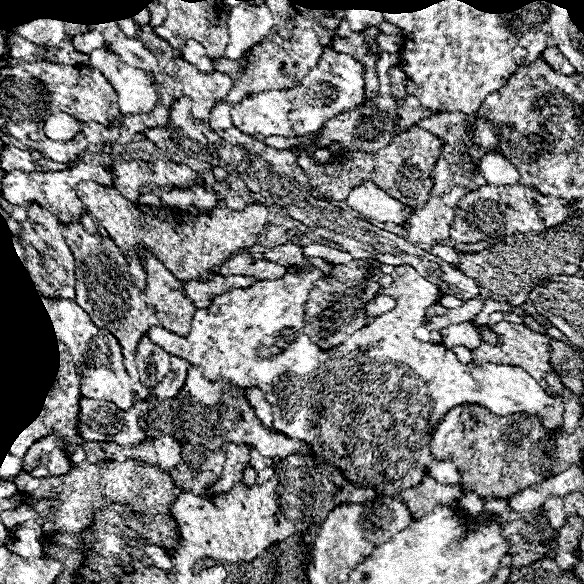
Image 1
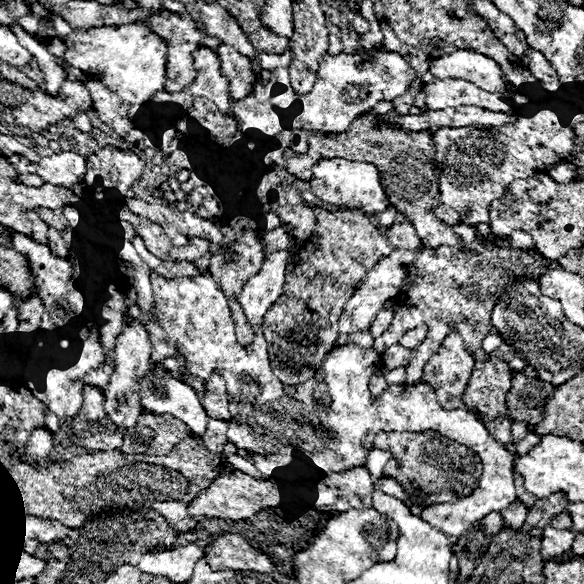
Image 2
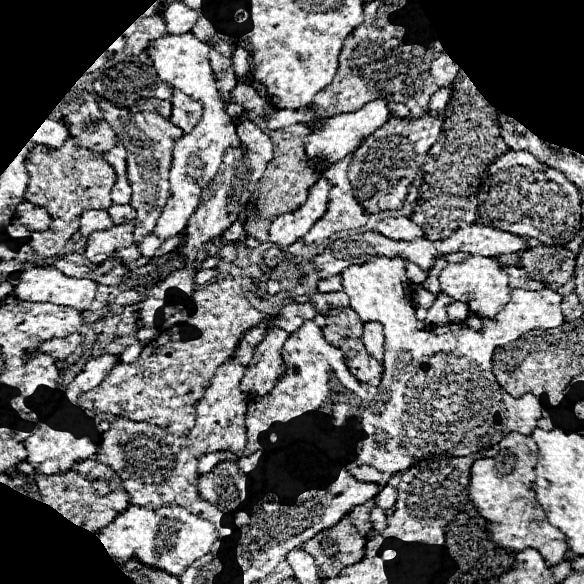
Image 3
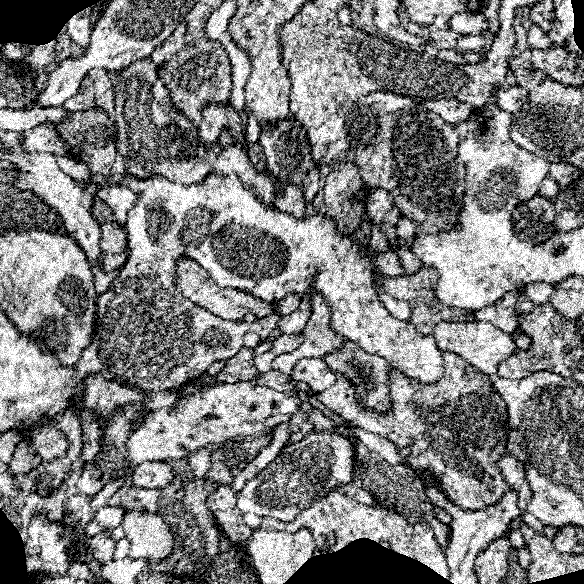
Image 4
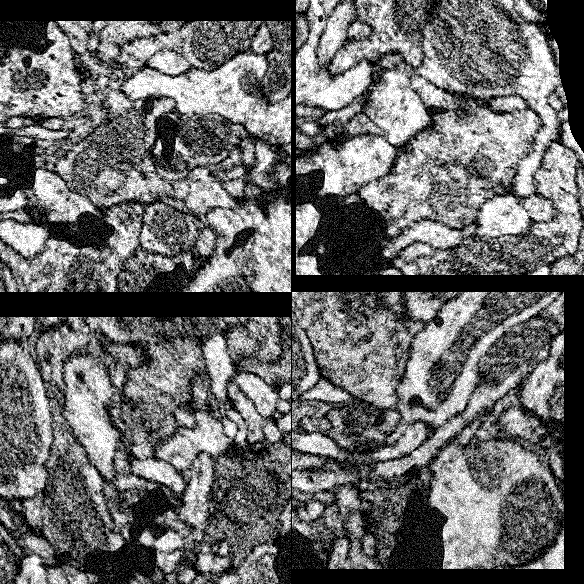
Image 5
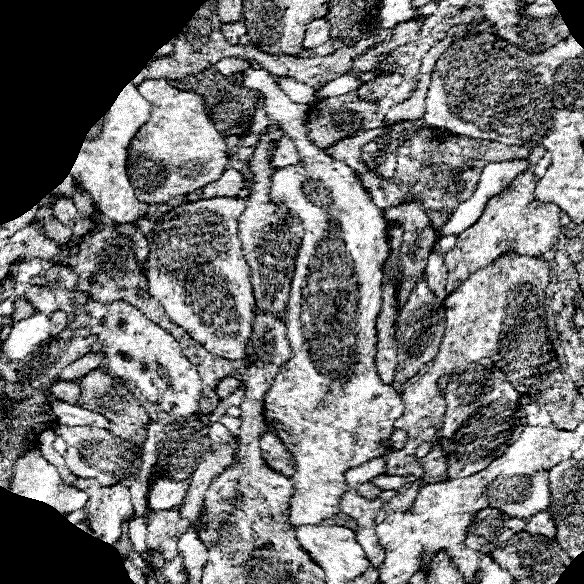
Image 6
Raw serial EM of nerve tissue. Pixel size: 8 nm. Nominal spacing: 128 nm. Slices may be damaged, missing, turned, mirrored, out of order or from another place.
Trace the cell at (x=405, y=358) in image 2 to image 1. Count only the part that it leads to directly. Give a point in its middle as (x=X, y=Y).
(x=460, y=335)

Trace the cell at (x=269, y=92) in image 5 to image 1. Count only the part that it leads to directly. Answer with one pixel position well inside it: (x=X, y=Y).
(x=346, y=42)

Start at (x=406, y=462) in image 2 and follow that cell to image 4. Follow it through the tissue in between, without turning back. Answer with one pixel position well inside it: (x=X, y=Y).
(x=118, y=406)

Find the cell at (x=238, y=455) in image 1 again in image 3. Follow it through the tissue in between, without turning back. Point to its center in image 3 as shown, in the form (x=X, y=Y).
(x=361, y=521)

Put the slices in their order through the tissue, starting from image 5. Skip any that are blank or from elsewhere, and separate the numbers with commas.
5, 6, 4, 3, 1, 2

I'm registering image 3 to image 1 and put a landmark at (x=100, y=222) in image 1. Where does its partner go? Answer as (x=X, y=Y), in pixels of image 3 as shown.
(x=112, y=409)

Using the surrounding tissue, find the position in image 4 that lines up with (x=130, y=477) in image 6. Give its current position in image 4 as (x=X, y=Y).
(x=316, y=475)

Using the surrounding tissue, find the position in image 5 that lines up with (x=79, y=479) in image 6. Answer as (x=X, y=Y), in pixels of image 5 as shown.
(x=248, y=399)

